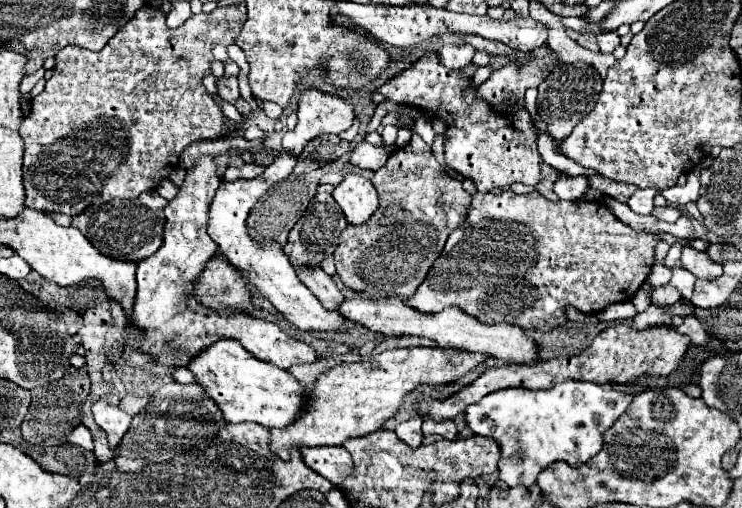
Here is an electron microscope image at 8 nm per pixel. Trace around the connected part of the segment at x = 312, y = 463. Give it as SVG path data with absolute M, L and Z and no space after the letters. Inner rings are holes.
M305 447L303 461L319 475L339 485L353 473L353 457L343 447Z

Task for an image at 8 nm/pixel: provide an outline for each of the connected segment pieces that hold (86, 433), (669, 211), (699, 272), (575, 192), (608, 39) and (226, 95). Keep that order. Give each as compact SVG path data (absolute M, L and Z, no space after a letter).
M79 425L73 429L73 433L67 437L71 443L75 445L81 445L83 449L93 449L93 439L91 439L91 431L85 427L85 425Z
M667 205L667 207L655 207L653 209L653 215L661 221L667 221L667 223L675 223L679 217L681 217L681 211L679 207L673 207L673 205Z
M683 247L681 251L681 263L687 271L691 271L699 279L713 279L723 273L723 265L713 261L709 253L697 251L693 247Z
M561 175L561 177L555 181L553 191L559 195L559 199L575 201L575 199L581 199L581 197L583 197L587 185L589 185L587 175L577 175L577 177Z
M611 31L611 33L597 33L597 43L599 43L599 51L601 53L613 53L615 47L619 47L619 41L621 37L617 35L617 31Z
M227 75L223 79L217 81L217 89L219 89L219 95L233 105L236 104L240 96L240 90L238 86L238 79L229 79Z

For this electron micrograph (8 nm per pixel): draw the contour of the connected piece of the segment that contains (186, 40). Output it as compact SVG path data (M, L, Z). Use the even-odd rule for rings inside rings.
M145 3L133 19L129 19L109 41L107 45L95 53L95 51L87 51L87 49L79 49L77 45L69 45L65 49L61 49L55 55L55 73L53 77L47 81L45 91L37 97L31 99L31 113L23 119L21 123L21 137L25 141L25 159L23 159L23 179L25 179L25 207L33 207L37 211L57 211L57 213L65 213L65 215L79 215L83 213L85 207L89 205L97 205L97 203L107 203L113 199L135 199L145 191L155 191L159 181L169 177L171 171L179 165L179 155L183 153L183 149L187 145L191 145L193 141L201 141L201 139L217 139L223 137L225 131L225 119L221 109L215 105L215 101L211 99L211 95L207 95L207 89L203 87L203 77L211 73L211 61L213 61L213 53L211 47L213 45L231 45L237 37L237 33L243 27L243 21L247 17L247 9L245 3L235 3L229 7L217 7L211 13L199 13L187 19L187 23L183 23L177 29L167 27L165 23L165 15L163 11L155 9L153 5Z

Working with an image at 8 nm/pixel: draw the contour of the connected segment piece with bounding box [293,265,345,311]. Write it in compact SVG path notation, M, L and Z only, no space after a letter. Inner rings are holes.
M293 265L297 277L311 289L311 293L323 303L325 309L337 309L337 305L343 301L343 293L337 289L333 279L317 265Z

